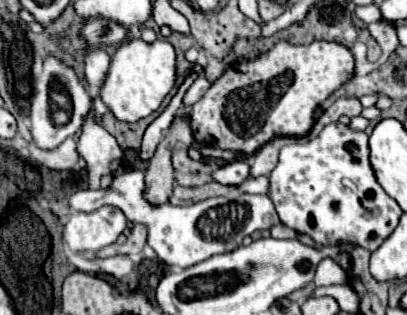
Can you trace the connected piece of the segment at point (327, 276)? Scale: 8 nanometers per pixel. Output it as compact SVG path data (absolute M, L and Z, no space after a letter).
M331 258L321 260L315 272L315 286L329 286L329 284L345 284L347 272Z

